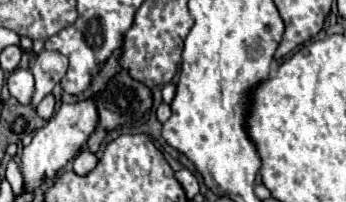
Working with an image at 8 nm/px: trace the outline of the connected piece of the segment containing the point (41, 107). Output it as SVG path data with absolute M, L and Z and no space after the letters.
M52 94L44 96L44 100L42 100L42 102L38 104L38 108L36 108L38 116L40 116L40 118L44 118L44 120L48 120L48 118L54 114L54 104L56 104L56 100L54 100L54 96L52 96Z

